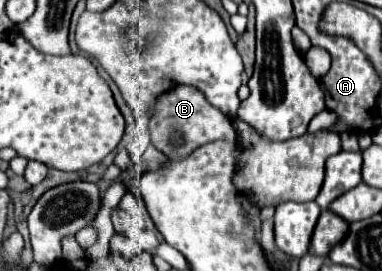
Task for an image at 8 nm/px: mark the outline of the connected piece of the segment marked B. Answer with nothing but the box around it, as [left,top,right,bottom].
[149,85,237,159]

